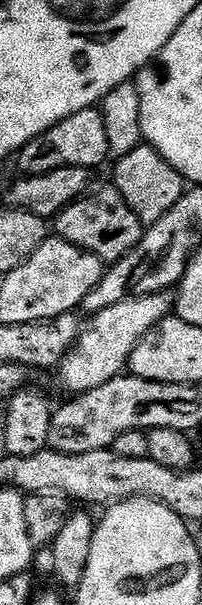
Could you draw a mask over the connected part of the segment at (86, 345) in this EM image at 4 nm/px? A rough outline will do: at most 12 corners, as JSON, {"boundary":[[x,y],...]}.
{"boundary":[[171,291],[93,315],[61,360],[89,392],[123,373],[173,313]]}

